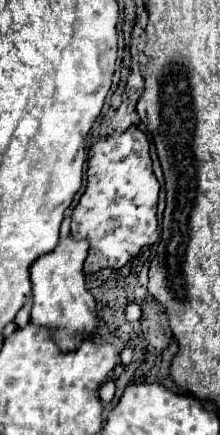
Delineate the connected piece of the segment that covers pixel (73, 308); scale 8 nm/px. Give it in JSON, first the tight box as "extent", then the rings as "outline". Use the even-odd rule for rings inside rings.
{"extent":[30,236,96,350],"outline":[[[74,236],[60,238],[58,246],[40,256],[30,266],[30,280],[34,286],[34,306],[32,306],[32,322],[40,326],[50,326],[54,330],[54,340],[62,350],[74,350],[80,346],[80,340],[84,336],[90,336],[96,326],[96,302],[88,294],[84,286],[84,272],[82,264],[88,256],[88,244],[86,240],[76,240]]]}

